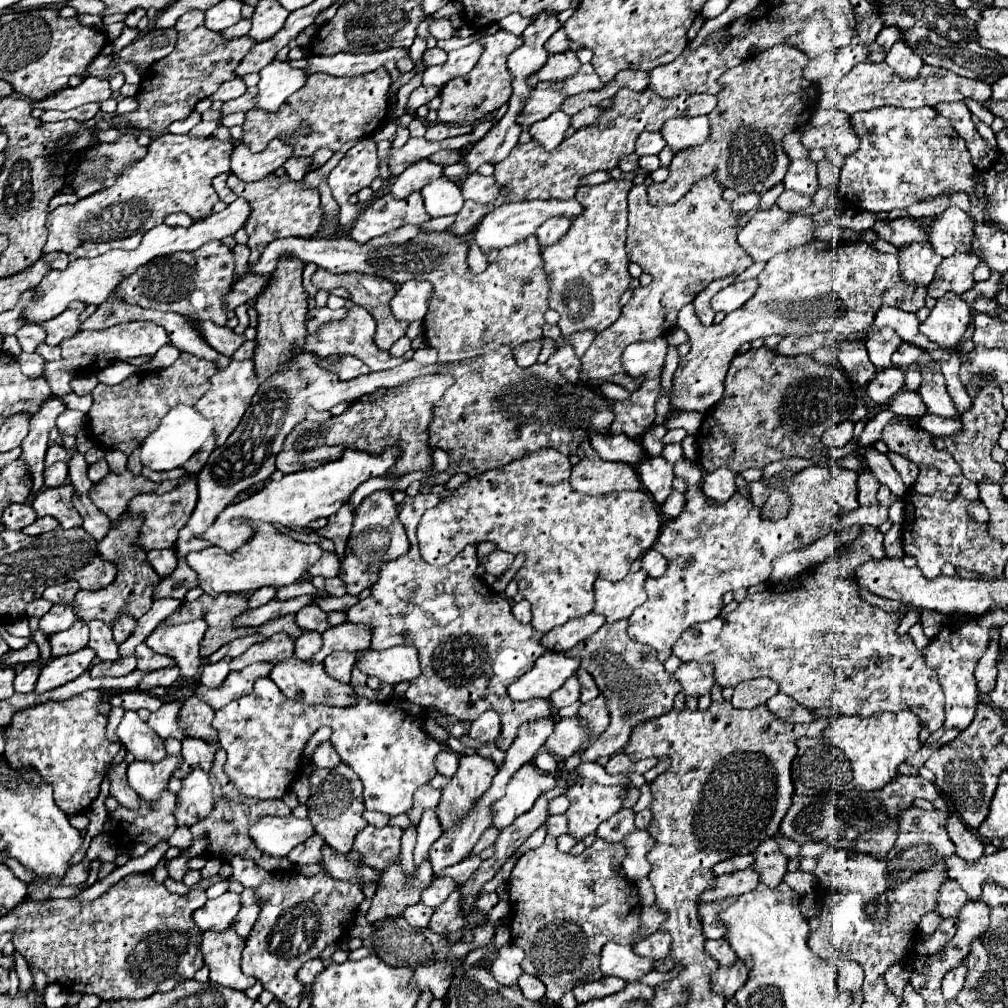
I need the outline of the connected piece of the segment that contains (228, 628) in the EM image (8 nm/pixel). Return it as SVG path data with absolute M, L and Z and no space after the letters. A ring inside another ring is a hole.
M222 593L216 599L210 595L202 595L200 599L190 603L190 611L184 611L184 621L202 617L208 623L206 635L200 645L200 655L206 659L222 645L234 641L236 637L252 635L256 629L234 629L232 619L246 611L246 597L236 593Z

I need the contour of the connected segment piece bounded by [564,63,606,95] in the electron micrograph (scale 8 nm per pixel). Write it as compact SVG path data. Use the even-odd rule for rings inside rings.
M586 63L580 67L580 73L576 73L574 77L570 77L568 81L564 81L564 89L568 95L580 93L580 91L598 91L606 87L606 83L600 81L600 77L594 73L592 65Z

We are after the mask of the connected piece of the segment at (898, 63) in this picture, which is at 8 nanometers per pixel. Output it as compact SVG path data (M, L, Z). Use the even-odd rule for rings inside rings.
M902 33L898 37L898 41L892 45L892 49L888 51L886 63L902 77L902 79L910 79L916 77L920 67L922 67L922 59L906 45L906 39L902 39Z

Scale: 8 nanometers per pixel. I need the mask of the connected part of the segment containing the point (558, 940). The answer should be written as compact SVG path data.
M546 835L546 841L526 851L516 867L510 873L508 879L508 893L510 893L510 905L512 915L508 921L512 943L524 949L526 957L522 961L522 969L534 977L538 977L546 985L546 999L552 1003L558 1003L560 997L566 991L572 991L576 985L598 981L602 977L598 965L600 965L600 949L608 943L622 943L630 945L634 939L634 933L640 925L640 899L636 897L636 913L634 909L634 887L626 877L622 877L616 867L622 865L622 859L626 857L626 849L622 843L608 843L604 839L596 839L590 847L582 851L582 857L574 857L570 853L558 851L556 837Z

